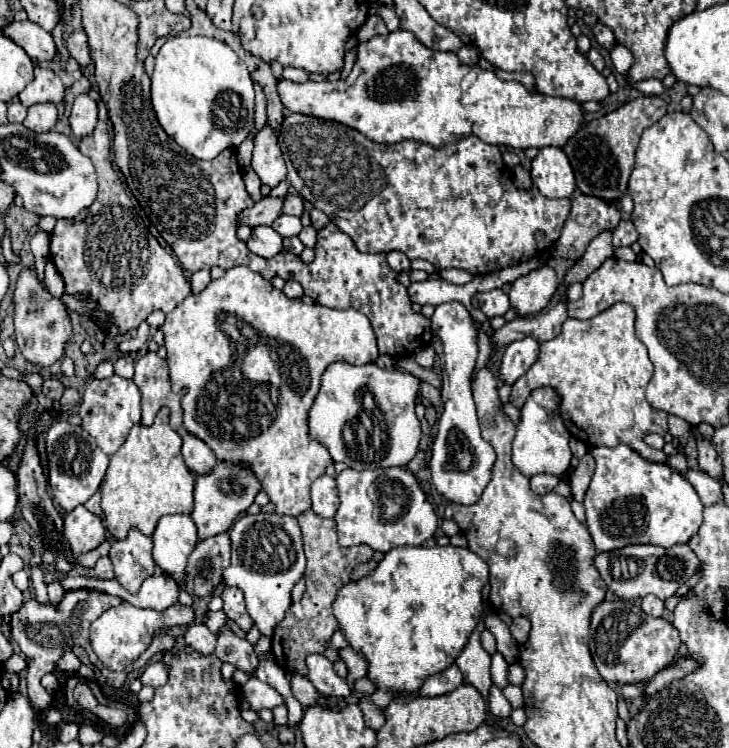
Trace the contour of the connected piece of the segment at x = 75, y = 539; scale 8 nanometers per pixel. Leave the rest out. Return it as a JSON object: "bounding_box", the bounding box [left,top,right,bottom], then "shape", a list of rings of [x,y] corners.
{"bounding_box":[65,506,105,554],"shape":[[[77,506],[65,516],[65,538],[73,554],[87,554],[105,540],[105,526],[99,516],[89,512],[85,506]]]}

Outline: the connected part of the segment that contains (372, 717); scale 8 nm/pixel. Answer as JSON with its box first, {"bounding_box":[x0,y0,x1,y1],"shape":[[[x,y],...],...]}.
{"bounding_box":[359,696,385,732],"shape":[[[363,696],[363,698],[359,700],[359,706],[361,706],[363,714],[365,714],[365,724],[367,724],[371,730],[377,732],[377,730],[383,726],[383,722],[385,722],[385,714],[383,714],[383,710],[375,710],[375,706],[371,706],[371,702],[367,702],[367,698],[369,698],[369,696]]]}

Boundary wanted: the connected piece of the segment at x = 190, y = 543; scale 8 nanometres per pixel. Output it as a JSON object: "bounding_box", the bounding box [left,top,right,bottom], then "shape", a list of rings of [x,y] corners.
{"bounding_box":[151,514,197,588],"shape":[[[187,514],[163,516],[151,538],[155,566],[177,580],[183,588],[187,582],[187,558],[197,544],[195,524]]]}

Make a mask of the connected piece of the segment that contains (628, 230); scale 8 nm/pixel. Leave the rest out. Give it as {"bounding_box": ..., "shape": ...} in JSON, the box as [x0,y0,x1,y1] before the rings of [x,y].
{"bounding_box":[613,220,639,246],"shape":[[[621,220],[613,232],[613,246],[631,246],[633,242],[637,242],[639,234],[637,228],[633,224],[633,220]]]}

